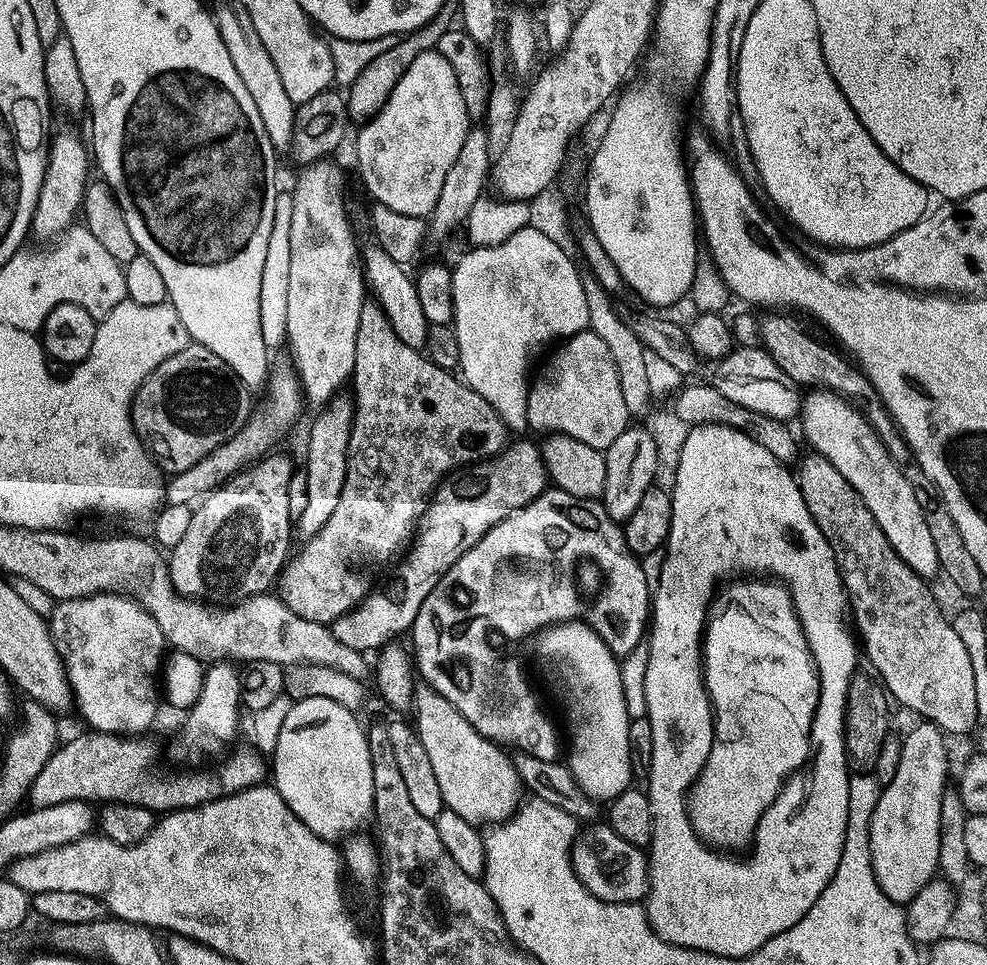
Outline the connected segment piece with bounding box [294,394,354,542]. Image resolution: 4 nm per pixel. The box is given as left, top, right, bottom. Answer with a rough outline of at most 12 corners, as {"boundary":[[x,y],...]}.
{"boundary":[[330,399],[313,422],[308,501],[294,530],[307,542],[338,505],[353,399]]}

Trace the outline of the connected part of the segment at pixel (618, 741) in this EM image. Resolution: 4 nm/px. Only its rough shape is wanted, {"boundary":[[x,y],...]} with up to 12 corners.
{"boundary":[[583,622],[545,631],[568,769],[611,802],[633,783],[621,661]]}

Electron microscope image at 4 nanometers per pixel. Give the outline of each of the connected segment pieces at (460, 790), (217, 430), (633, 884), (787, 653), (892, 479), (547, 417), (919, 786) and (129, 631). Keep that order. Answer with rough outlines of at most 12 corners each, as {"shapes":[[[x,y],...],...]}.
{"shapes":[[[424,681],[413,721],[445,807],[503,823],[524,787],[509,753]],[[192,342],[142,382],[132,424],[165,473],[242,430],[249,389]],[[588,822],[570,849],[594,898],[639,904],[648,894],[645,849]],[[715,593],[710,754],[686,797],[709,848],[751,845],[809,763],[820,679],[792,593]],[[812,390],[807,447],[920,577],[940,563],[914,486],[843,395]],[[590,330],[533,375],[528,428],[605,449],[630,426]],[[916,722],[870,818],[874,878],[904,906],[938,872],[945,733]],[[130,596],[50,617],[75,711],[147,733],[166,641]]]}

